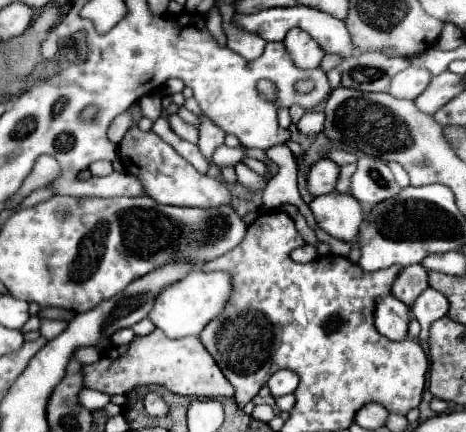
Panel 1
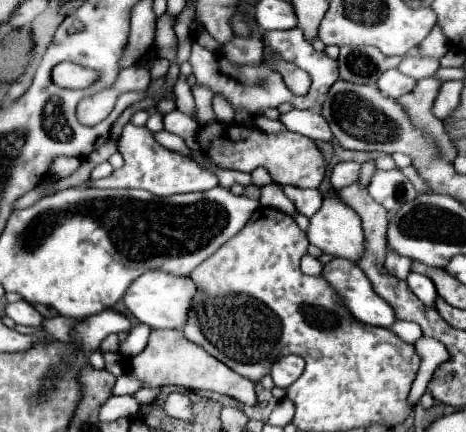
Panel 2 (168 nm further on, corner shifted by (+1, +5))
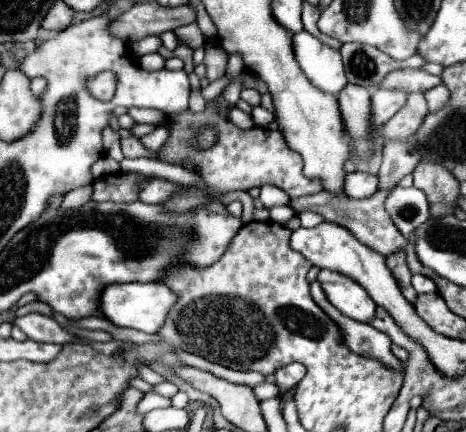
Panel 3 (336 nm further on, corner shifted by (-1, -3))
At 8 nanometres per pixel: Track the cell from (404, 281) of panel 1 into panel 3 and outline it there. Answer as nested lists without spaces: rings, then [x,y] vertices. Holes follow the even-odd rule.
[[[391,188],[387,192],[377,192],[375,196],[371,198],[365,198],[365,200],[355,200],[355,198],[349,198],[349,196],[333,196],[329,192],[319,192],[319,194],[311,194],[311,196],[301,196],[301,198],[291,198],[289,200],[289,208],[295,210],[295,214],[303,212],[303,210],[311,210],[311,212],[317,212],[321,214],[325,220],[329,222],[335,222],[343,228],[347,228],[353,236],[357,236],[365,246],[377,250],[379,254],[383,256],[389,256],[397,250],[403,250],[407,246],[407,238],[401,236],[401,232],[395,228],[395,224],[391,222],[391,218],[387,216],[387,210],[385,210],[385,204],[383,200],[387,200]]]

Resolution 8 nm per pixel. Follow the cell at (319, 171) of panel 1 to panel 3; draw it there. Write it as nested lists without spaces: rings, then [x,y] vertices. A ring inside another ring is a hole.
[[[353,172],[347,174],[345,178],[345,194],[349,198],[369,198],[377,192],[377,186],[379,186],[377,176],[365,172]]]

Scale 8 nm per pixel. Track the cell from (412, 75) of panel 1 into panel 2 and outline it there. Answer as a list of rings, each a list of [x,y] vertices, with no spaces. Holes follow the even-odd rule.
[[[395,68],[395,70],[385,72],[385,74],[381,76],[381,80],[377,82],[377,86],[379,86],[379,90],[381,90],[385,96],[389,96],[389,98],[399,98],[399,96],[403,96],[403,94],[409,94],[409,92],[413,90],[415,82],[417,82],[415,78],[405,76],[405,74],[401,74],[401,72]]]

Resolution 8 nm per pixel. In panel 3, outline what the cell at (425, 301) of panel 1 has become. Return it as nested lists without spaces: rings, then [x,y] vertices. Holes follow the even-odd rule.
[[[415,274],[413,276],[413,288],[417,290],[417,294],[427,294],[427,292],[435,292],[435,282],[431,282],[427,276]]]

